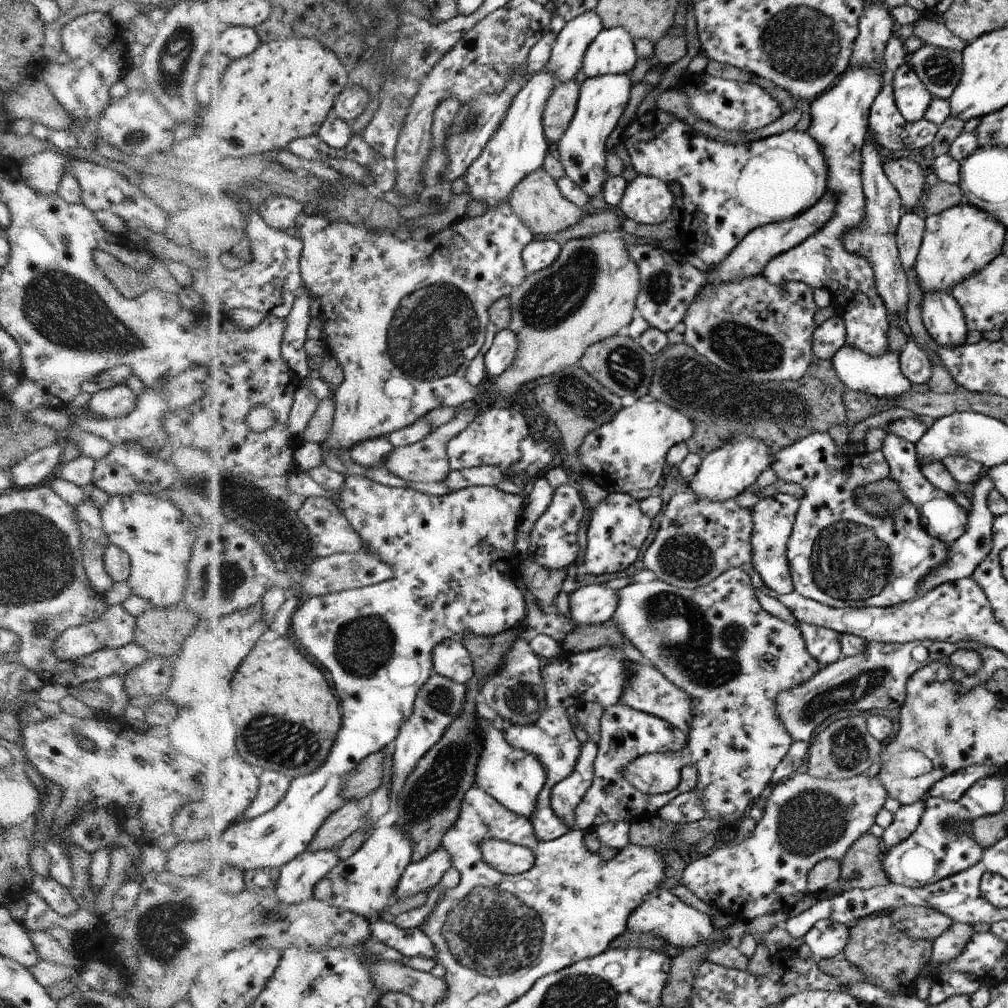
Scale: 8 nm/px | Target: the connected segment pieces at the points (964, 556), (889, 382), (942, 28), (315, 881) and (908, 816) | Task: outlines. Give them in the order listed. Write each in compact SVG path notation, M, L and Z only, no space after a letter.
M984 474L976 484L974 484L974 491L969 494L972 502L972 509L968 511L969 525L968 530L961 538L957 539L952 545L949 546L949 556L947 557L947 564L939 567L935 572L932 572L926 580L921 584L920 594L926 591L933 590L939 585L946 582L955 582L957 579L970 577L976 567L981 564L986 556L988 556L990 550L993 547L993 515L989 512L986 500L987 495L994 489L992 480Z
M845 346L832 359L833 370L847 390L865 393L880 399L898 399L910 392L912 383L900 370L899 356L894 352L880 357L872 357L856 348Z
M925 15L919 22L914 23L913 38L921 39L927 46L937 46L944 49L963 53L967 46L960 38L951 34L945 24L929 21Z
M336 849L304 852L280 869L281 880L277 882L277 896L288 903L302 903L313 899L315 887L341 862Z
M923 800L910 805L902 805L893 815L893 822L884 829L884 835L880 838L883 851L900 845L909 838L920 823L923 812Z

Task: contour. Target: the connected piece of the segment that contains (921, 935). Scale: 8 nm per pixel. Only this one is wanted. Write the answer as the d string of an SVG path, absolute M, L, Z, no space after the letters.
M902 906L892 910L890 916L902 933L916 939L933 941L953 927L952 918L929 907Z

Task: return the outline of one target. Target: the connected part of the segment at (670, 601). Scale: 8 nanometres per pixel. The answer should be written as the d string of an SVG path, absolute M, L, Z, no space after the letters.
M732 568L729 571L725 571L708 585L703 585L694 590L680 589L667 584L665 581L654 580L653 582L648 582L648 584L632 581L631 584L618 590L618 592L621 600L619 601L619 608L613 615L612 620L615 622L619 632L624 634L628 641L642 653L644 658L650 660L652 665L660 673L672 681L674 685L677 685L678 688L684 689L691 697L691 703L693 704L691 732L688 736L686 747L682 748L681 751L640 755L621 768L622 777L629 781L633 790L645 793L646 795L656 796L662 793L670 793L678 787L683 767L687 765L696 766L696 769L700 772L700 776L697 788L694 791L703 798L703 806L707 813L705 817L719 819L722 824L733 829L740 822L741 817L750 806L760 803L765 797L770 787L770 780L772 779L774 769L782 762L790 746L794 743L793 738L789 736L789 733L782 727L782 724L777 718L777 705L775 704L777 695L785 689L788 690L801 683L806 683L820 670L819 665L809 656L809 652L805 648L804 637L802 637L798 626L787 624L780 620L780 618L775 618L772 614L768 614L768 612L762 609L762 606L756 599L750 576L741 569Z

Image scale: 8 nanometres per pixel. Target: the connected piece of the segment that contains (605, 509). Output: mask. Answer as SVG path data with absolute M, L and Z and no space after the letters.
M610 493L591 511L587 527L588 547L586 556L580 562L580 572L600 576L624 571L634 564L644 540L648 538L652 520L641 512L638 495Z

